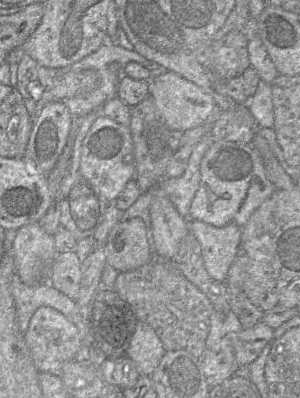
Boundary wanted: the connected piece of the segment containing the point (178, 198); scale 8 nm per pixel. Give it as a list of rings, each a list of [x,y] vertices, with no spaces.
[[[209,127],[208,133],[194,148],[183,175],[176,178],[165,177],[158,184],[159,190],[173,202],[183,217],[188,218],[191,202],[200,186],[200,163],[212,143]]]

